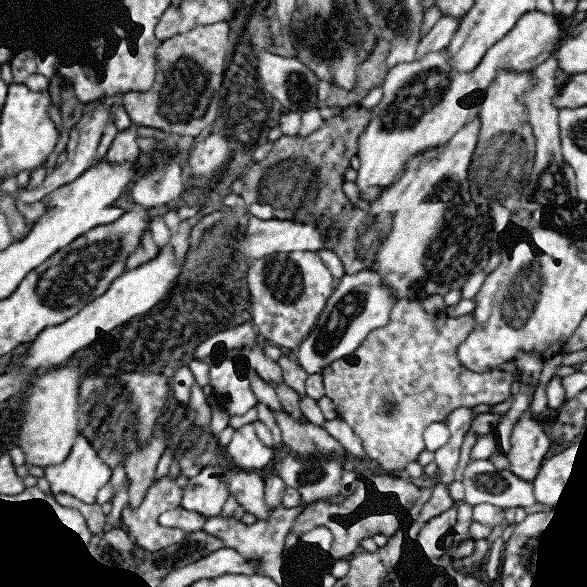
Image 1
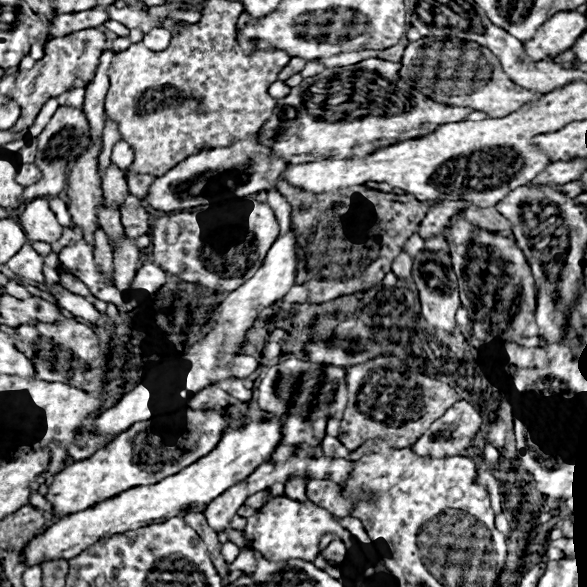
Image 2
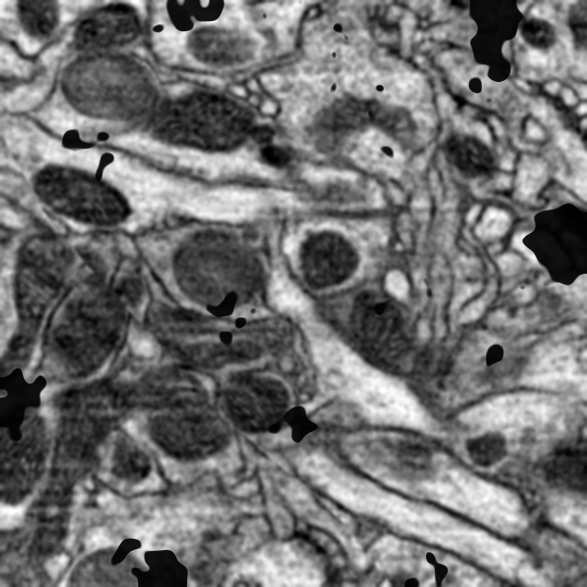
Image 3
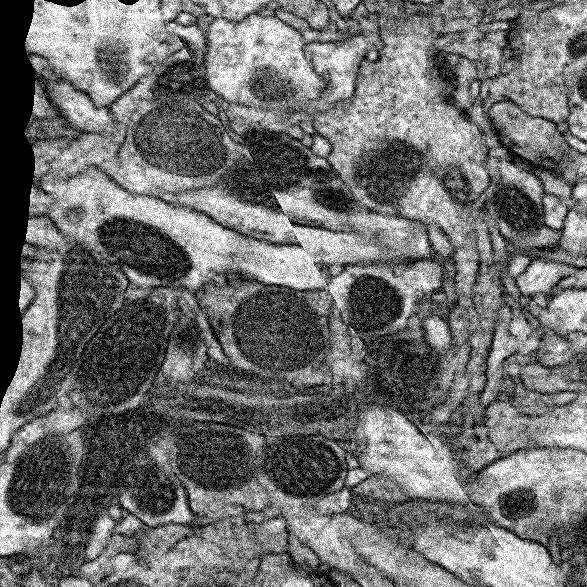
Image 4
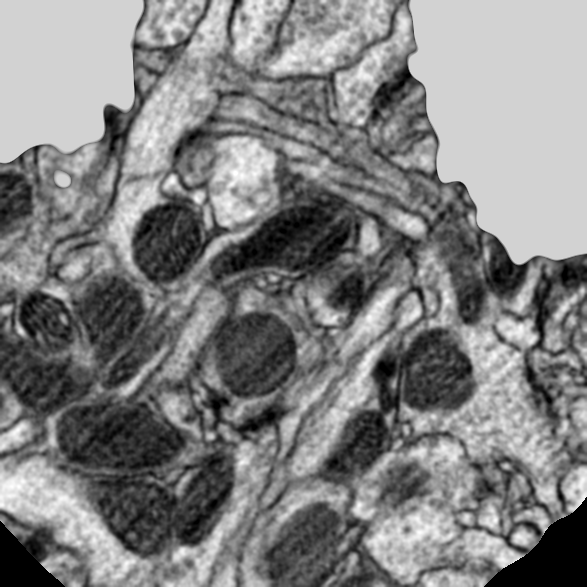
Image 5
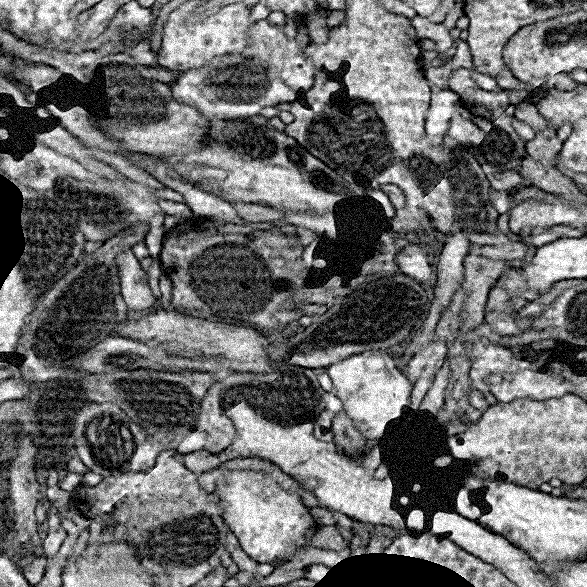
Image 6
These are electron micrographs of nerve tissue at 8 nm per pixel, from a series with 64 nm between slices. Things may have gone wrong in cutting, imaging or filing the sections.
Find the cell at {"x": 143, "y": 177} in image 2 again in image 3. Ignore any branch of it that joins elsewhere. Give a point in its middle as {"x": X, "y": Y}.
{"x": 398, "y": 198}

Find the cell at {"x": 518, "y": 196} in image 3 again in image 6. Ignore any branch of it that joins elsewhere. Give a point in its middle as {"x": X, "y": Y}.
{"x": 579, "y": 153}

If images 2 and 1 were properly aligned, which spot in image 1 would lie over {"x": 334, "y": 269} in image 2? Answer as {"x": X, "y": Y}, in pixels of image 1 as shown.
{"x": 264, "y": 186}

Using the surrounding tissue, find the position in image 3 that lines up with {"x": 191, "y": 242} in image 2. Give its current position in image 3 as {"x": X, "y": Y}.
{"x": 357, "y": 248}

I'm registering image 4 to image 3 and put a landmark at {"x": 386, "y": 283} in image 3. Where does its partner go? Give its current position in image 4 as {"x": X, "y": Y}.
{"x": 427, "y": 332}

